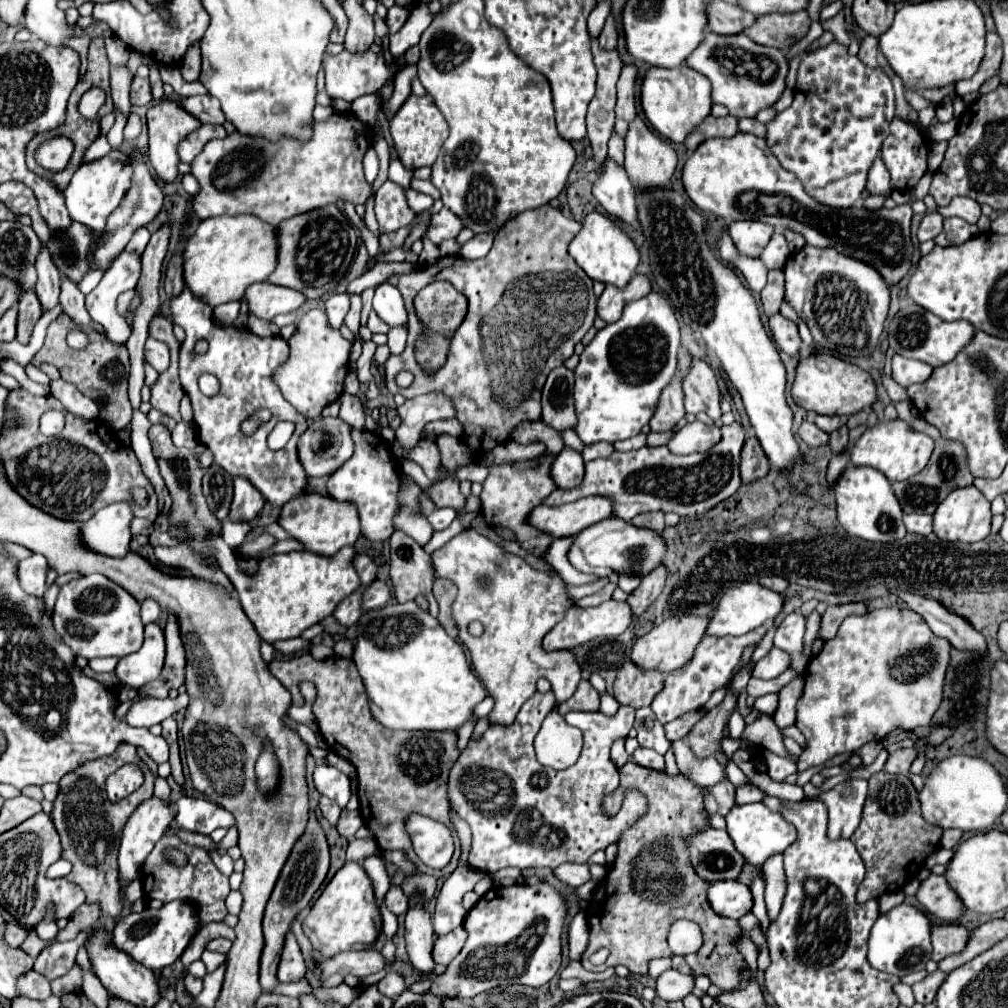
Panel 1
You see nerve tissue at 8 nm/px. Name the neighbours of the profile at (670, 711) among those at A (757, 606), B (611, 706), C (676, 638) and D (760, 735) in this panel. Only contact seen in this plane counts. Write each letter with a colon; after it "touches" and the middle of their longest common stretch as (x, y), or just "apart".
A: touches (736, 635)
B: apart
C: touches (689, 660)
D: apart

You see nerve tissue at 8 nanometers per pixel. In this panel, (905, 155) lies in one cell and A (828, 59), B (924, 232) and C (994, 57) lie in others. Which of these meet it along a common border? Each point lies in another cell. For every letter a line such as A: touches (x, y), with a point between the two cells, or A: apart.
A: touches (887, 136)
B: apart
C: apart

